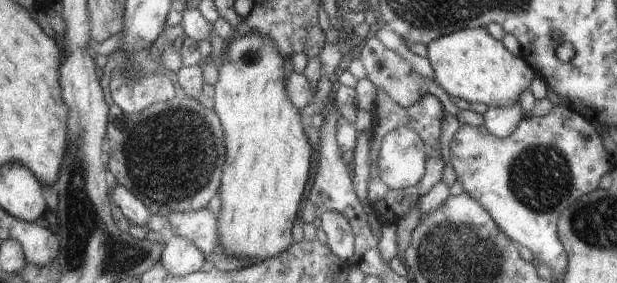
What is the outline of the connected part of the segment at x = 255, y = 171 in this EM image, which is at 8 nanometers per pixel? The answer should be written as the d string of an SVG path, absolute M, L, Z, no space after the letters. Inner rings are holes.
M259 33L236 36L225 43L217 80L209 91L213 97L213 109L222 126L225 147L217 190L221 206L215 217L217 242L221 248L218 254L246 257L252 264L278 255L293 244L290 228L296 219L304 183L308 179L308 169L313 164L315 153L302 131L304 124L300 121L298 109L287 98L283 61L284 58L271 39L260 36Z

